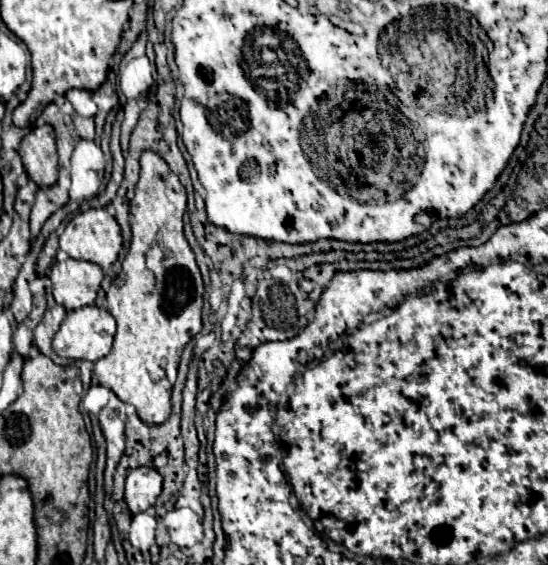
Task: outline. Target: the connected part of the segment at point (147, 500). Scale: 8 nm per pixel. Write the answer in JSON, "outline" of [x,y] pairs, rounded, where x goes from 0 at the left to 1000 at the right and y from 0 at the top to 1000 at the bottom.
{"outline":[[[252,827],[230,844],[226,887],[234,890],[234,901],[245,912],[277,897],[292,873],[296,873],[296,841],[281,827]]]}

